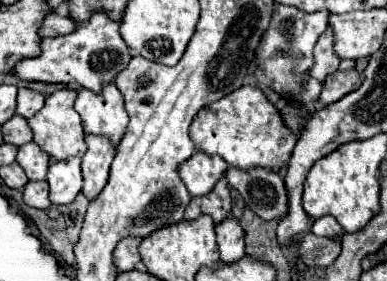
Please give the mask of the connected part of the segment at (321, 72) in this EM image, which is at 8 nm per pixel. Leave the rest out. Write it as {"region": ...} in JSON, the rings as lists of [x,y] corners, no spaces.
{"region":[[[327,27],[325,33],[321,33],[321,37],[315,43],[315,63],[311,67],[311,75],[317,81],[323,81],[327,75],[339,69],[339,63],[341,57],[337,57],[333,51],[333,29]]]}

